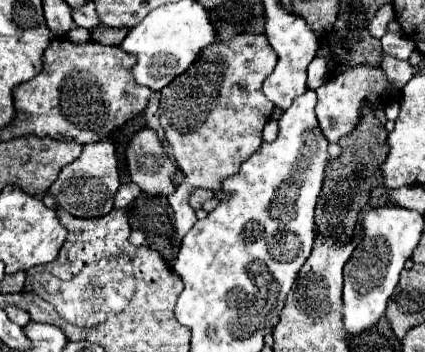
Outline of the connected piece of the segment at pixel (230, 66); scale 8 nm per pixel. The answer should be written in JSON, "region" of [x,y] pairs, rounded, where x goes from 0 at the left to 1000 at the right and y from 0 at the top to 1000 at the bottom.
{"region":[[[548,99],[539,116],[506,116],[482,134],[435,213],[421,213],[374,259],[374,349],[416,469],[435,491],[435,514],[393,560],[412,599],[416,679],[407,685],[407,724],[416,724],[426,679],[464,628],[440,577],[445,548],[464,531],[515,531],[525,503],[558,491],[562,469],[609,423],[619,355],[642,321],[642,293],[624,281],[614,241],[647,185],[652,156],[624,99]]]}

